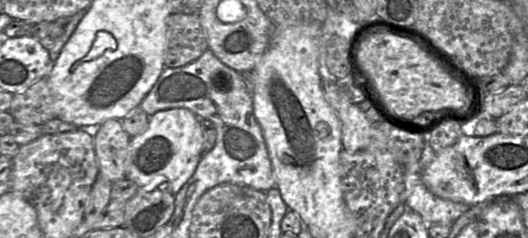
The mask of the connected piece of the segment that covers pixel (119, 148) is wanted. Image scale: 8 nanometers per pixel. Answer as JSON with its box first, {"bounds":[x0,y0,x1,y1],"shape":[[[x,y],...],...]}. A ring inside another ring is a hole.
{"bounds":[79,119,131,183],"shape":[[[111,119],[101,125],[79,127],[94,139],[94,150],[99,174],[111,183],[126,178],[126,161],[131,137],[121,125],[121,121]]]}

